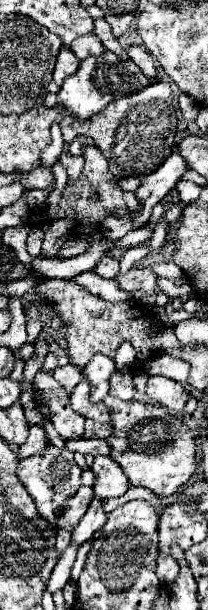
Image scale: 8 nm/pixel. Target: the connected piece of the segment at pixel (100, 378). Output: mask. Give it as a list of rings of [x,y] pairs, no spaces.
[[[96,354],[84,368],[84,378],[92,382],[92,402],[100,402],[108,394],[110,376],[114,374],[114,360],[104,354]]]

